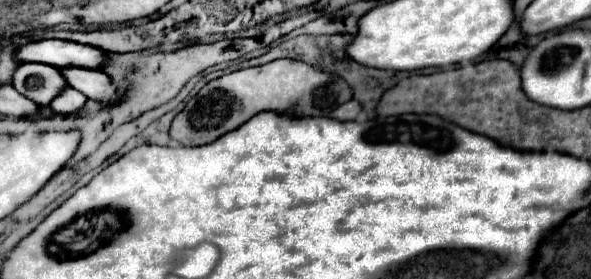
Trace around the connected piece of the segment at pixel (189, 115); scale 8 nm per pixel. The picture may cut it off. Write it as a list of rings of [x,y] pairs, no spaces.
[[[273,60],[257,68],[225,74],[205,84],[197,96],[193,96],[187,106],[173,118],[169,136],[183,146],[201,146],[215,142],[223,134],[239,128],[249,118],[265,110],[289,118],[329,116],[331,110],[351,98],[353,96],[349,94],[349,86],[345,86],[341,78],[333,78],[333,74],[321,74],[321,70],[313,70],[313,66],[305,66],[305,62],[299,60]]]

